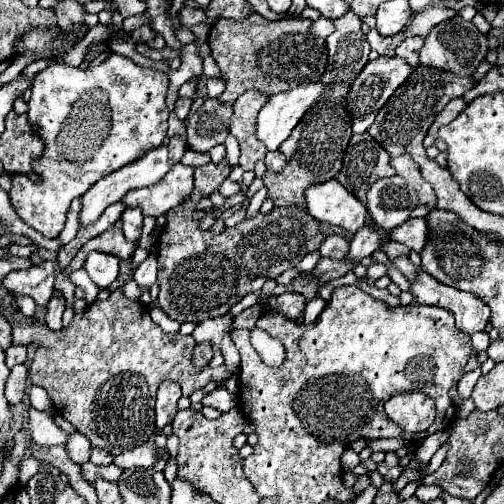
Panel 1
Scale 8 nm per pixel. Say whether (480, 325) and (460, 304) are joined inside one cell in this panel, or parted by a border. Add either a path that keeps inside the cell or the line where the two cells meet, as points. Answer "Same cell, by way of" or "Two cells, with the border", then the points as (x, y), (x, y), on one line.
Same cell, by way of (470, 312)

